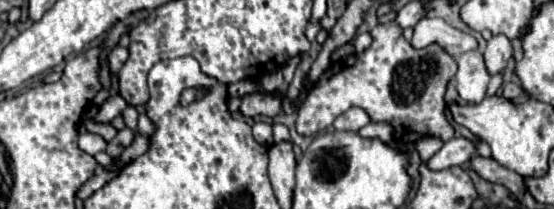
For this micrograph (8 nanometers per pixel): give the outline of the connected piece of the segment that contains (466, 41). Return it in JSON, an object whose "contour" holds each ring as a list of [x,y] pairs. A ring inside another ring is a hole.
{"contour":[[[424,16],[418,20],[418,24],[414,26],[410,44],[416,50],[422,50],[430,44],[438,44],[452,58],[456,58],[468,50],[476,50],[476,46],[478,46],[478,42],[472,34],[460,32],[460,30],[452,28],[450,24],[446,24],[446,20],[430,18],[430,16]]]}

